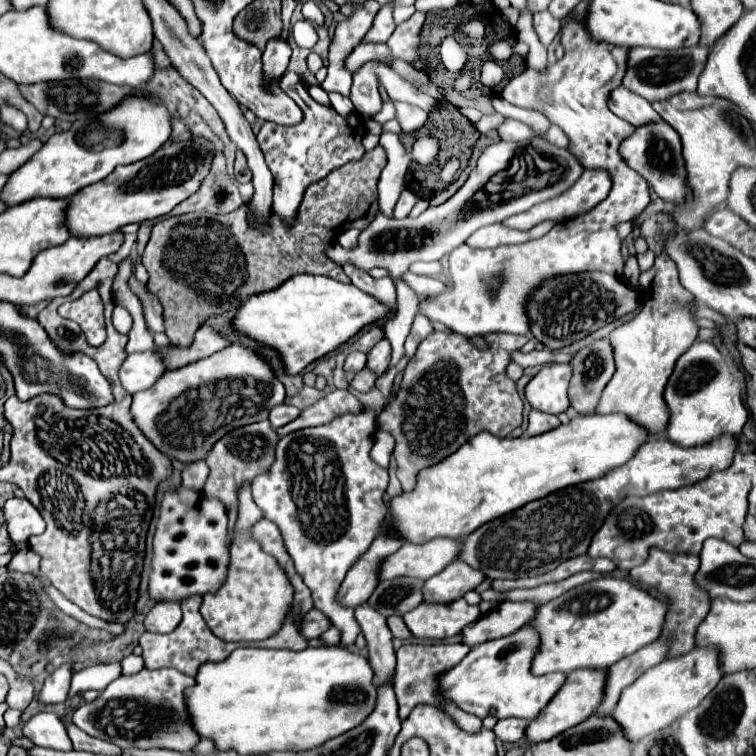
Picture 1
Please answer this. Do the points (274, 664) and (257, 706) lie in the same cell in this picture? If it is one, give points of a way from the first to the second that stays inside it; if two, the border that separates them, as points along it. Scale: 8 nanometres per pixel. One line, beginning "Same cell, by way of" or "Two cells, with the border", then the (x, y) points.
Same cell, by way of (263, 685)

